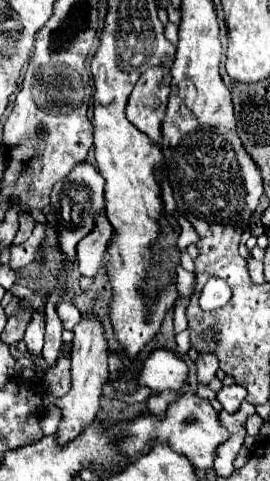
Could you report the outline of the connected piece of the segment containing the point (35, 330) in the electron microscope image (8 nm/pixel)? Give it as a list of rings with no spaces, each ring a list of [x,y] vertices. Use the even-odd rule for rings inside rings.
[[[34,309],[32,319],[24,331],[24,341],[30,353],[38,355],[42,353],[42,345],[44,345],[44,315],[40,311]]]

